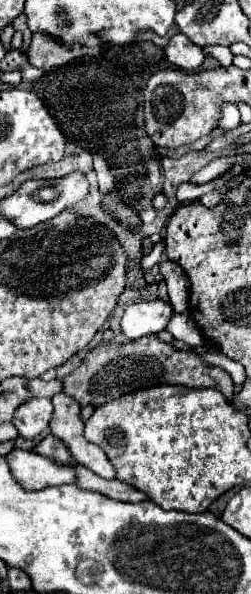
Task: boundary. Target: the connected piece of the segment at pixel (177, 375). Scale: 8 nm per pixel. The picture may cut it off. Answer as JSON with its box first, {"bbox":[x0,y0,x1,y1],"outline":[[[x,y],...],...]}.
{"bbox":[62,336,234,406],"outline":[[[144,336],[130,344],[120,344],[120,346],[108,344],[108,346],[98,346],[90,350],[86,358],[82,360],[82,364],[74,368],[72,374],[62,378],[62,384],[64,384],[62,392],[70,394],[80,406],[88,406],[88,404],[98,406],[130,390],[152,386],[152,382],[154,384],[180,384],[188,388],[216,388],[228,400],[232,400],[232,394],[234,394],[232,378],[224,370],[212,368],[200,362],[192,352],[176,350],[154,336]]]}

